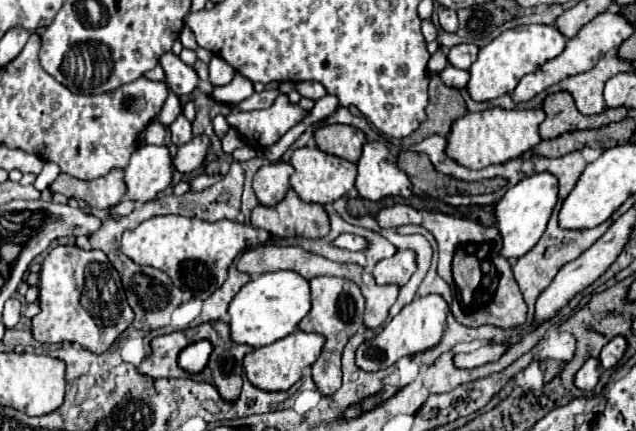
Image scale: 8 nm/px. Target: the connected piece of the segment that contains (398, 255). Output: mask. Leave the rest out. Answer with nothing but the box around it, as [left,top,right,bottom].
[374,249,416,285]

